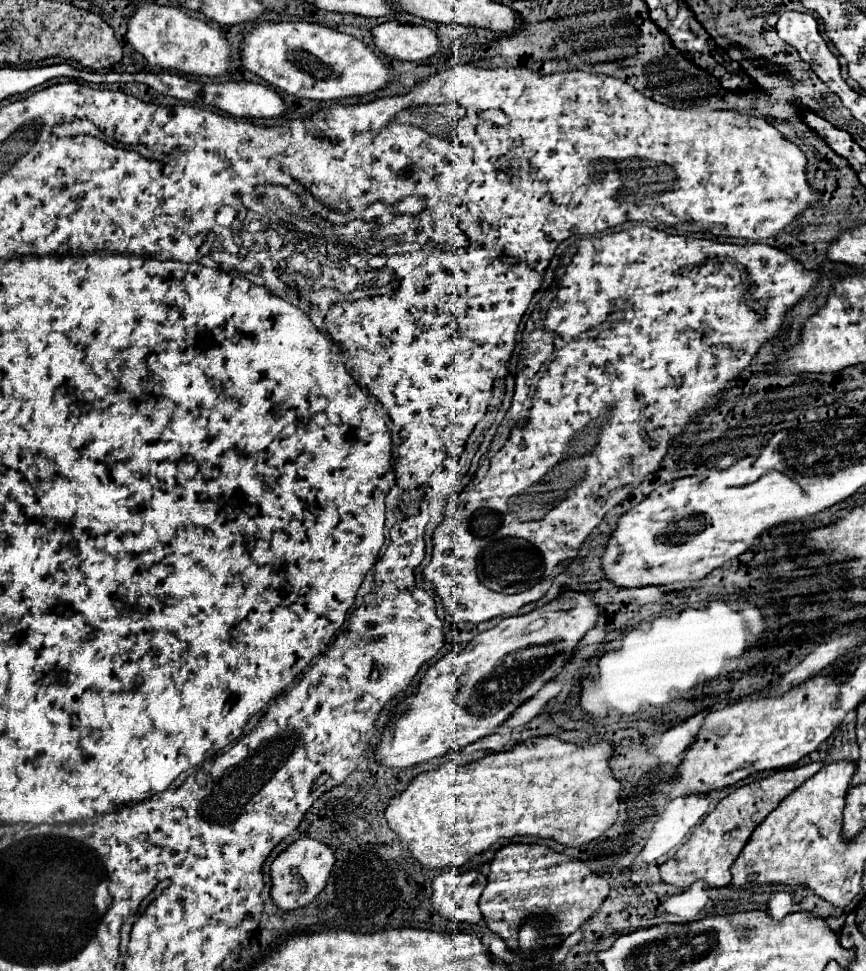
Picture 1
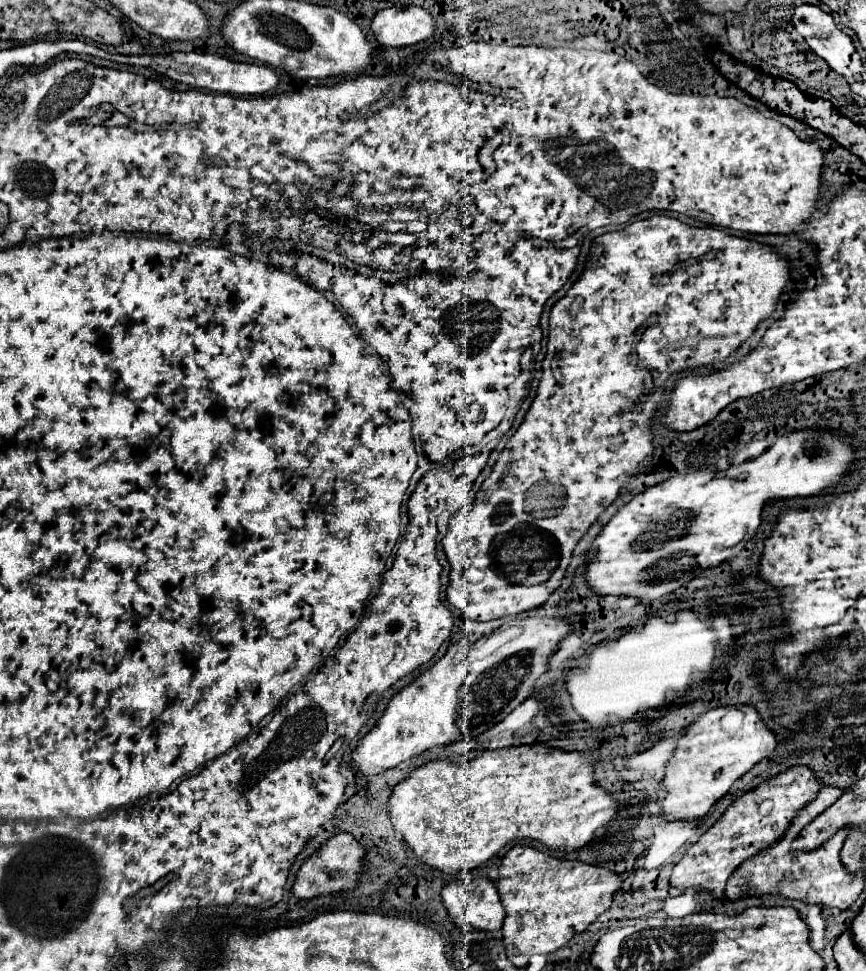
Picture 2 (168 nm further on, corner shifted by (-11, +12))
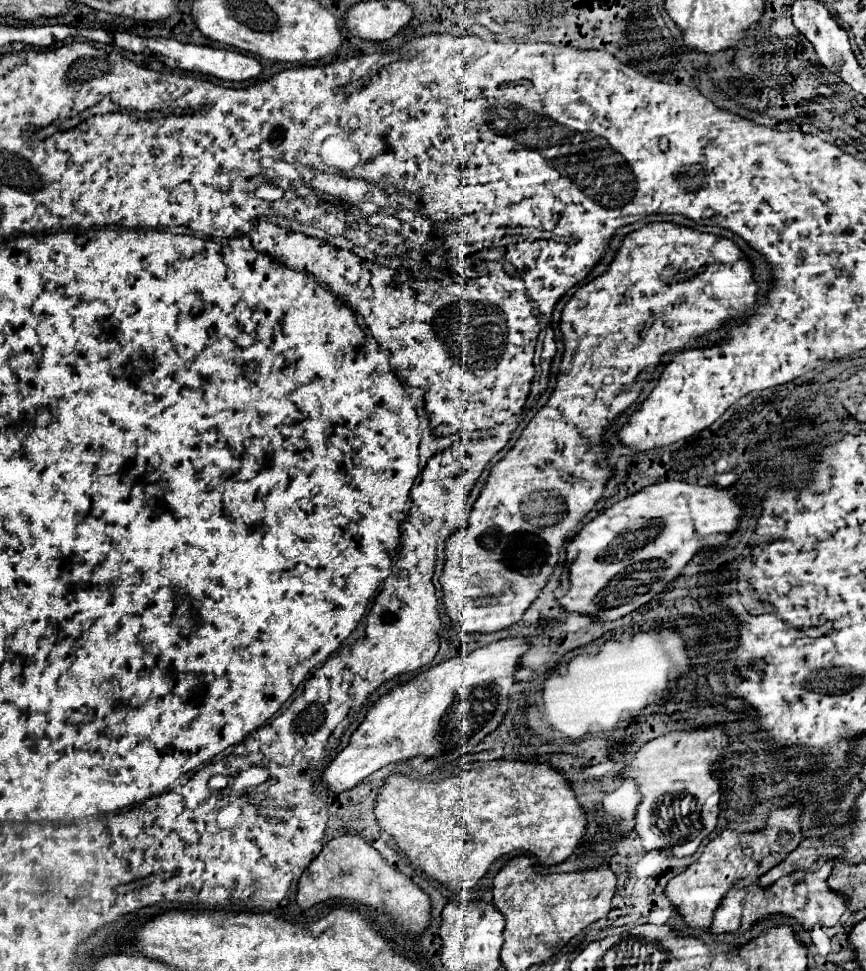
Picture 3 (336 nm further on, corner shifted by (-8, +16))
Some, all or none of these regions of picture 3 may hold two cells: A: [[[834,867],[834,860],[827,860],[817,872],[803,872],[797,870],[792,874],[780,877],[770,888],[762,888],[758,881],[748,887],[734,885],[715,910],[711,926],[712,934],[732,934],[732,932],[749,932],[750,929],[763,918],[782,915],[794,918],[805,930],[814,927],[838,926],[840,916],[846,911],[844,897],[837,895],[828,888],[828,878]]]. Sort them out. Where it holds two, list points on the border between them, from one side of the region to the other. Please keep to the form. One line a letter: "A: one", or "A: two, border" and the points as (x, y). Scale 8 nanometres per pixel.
A: one

